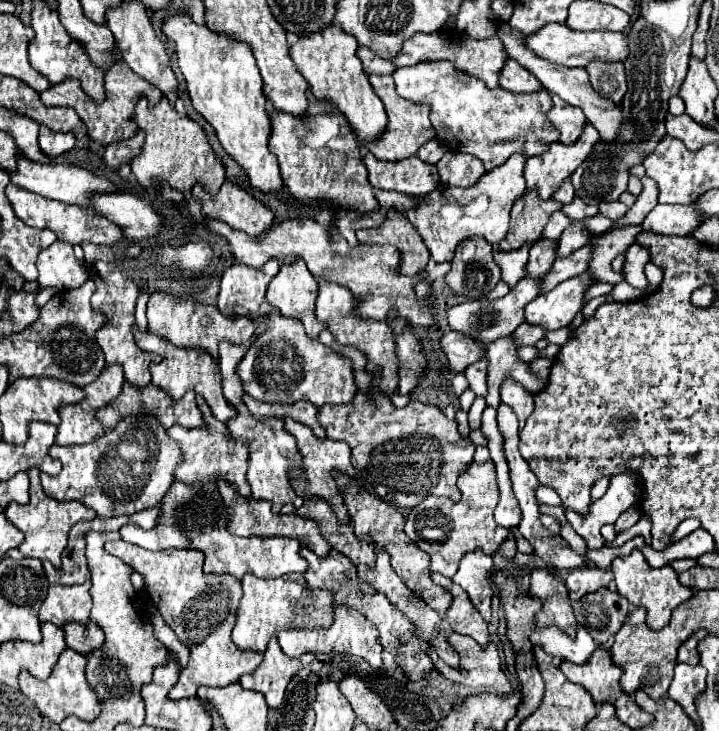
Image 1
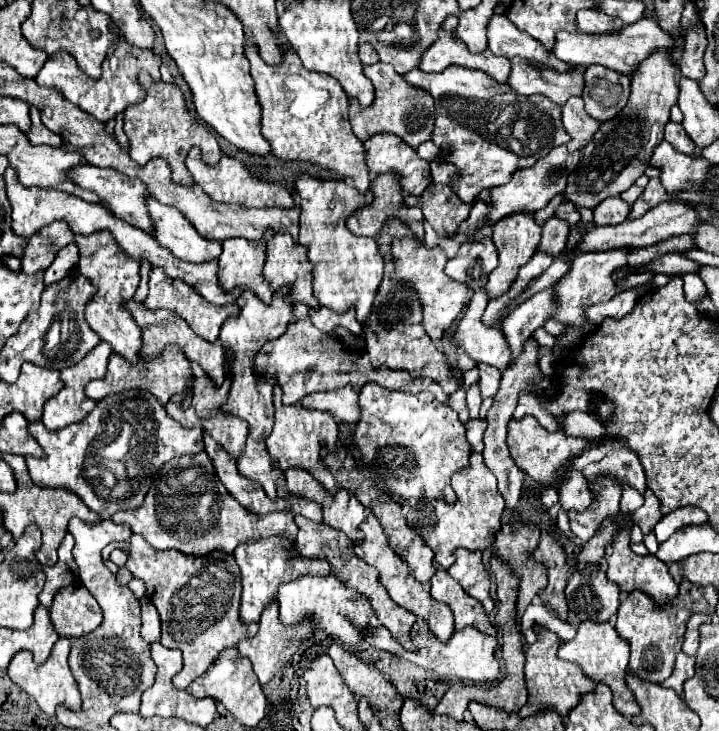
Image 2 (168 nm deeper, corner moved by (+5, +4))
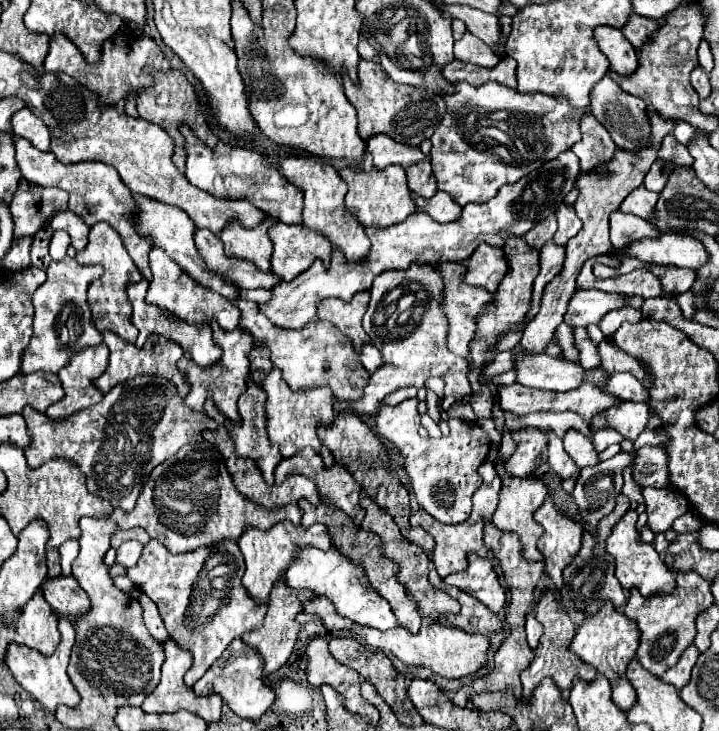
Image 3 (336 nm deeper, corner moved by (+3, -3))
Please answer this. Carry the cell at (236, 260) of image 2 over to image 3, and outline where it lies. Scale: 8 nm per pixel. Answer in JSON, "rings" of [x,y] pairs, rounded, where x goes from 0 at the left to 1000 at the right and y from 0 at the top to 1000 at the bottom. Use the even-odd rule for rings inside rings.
{"rings":[[[380,297],[366,300],[357,311],[341,311],[332,302],[316,305],[316,311],[305,319],[313,343],[318,349],[330,349],[352,357],[360,368],[374,371],[374,354],[380,349],[380,332],[371,321],[371,313],[384,305]]]}

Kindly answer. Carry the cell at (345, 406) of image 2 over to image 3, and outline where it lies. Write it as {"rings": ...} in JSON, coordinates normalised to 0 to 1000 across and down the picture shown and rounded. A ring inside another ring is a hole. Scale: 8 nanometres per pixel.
{"rings":[[[602,360],[572,363],[569,368],[549,368],[527,376],[516,393],[513,423],[505,434],[505,447],[516,458],[516,469],[533,483],[535,499],[527,502],[508,529],[508,543],[488,554],[497,568],[519,568],[533,554],[535,540],[558,532],[586,532],[597,516],[619,518],[619,540],[624,557],[655,538],[650,518],[652,494],[627,483],[622,475],[624,439],[616,428],[616,382]]]}

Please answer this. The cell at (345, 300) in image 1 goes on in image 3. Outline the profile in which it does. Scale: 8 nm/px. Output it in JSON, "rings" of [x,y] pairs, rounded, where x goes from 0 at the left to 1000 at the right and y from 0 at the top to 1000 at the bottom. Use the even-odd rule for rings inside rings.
{"rings":[[[399,215],[391,223],[391,237],[421,259],[424,286],[421,286],[421,308],[438,316],[446,316],[460,327],[466,338],[474,338],[483,354],[505,354],[510,349],[516,332],[503,306],[480,286],[478,269],[484,261],[481,249],[471,242],[463,226],[449,223],[446,218],[430,215]]]}

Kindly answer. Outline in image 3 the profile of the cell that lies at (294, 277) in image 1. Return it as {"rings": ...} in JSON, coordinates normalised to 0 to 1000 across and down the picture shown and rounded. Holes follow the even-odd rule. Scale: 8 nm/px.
{"rings":[[[382,305],[374,313],[374,321],[382,335],[377,371],[394,384],[405,384],[427,371],[441,352],[455,357],[455,349],[460,349],[460,330],[449,319],[433,316],[421,308]]]}

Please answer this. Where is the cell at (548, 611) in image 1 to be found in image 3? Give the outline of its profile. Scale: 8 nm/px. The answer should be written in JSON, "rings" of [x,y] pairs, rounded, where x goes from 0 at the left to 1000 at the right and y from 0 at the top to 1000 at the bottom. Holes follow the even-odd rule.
{"rings":[[[761,674],[755,691],[744,699],[744,713],[755,721],[755,732],[747,740],[747,751],[758,762],[758,778],[775,806],[783,803],[783,778],[794,770],[808,748],[811,718],[789,705],[783,705],[772,688],[769,674]]]}

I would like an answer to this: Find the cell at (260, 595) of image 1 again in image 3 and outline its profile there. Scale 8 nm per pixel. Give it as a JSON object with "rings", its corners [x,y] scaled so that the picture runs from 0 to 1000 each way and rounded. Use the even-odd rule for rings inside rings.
{"rings":[[[399,713],[399,715],[382,715],[374,726],[363,726],[357,721],[341,724],[338,735],[332,737],[332,748],[344,773],[341,787],[338,787],[338,800],[352,819],[357,819],[360,825],[371,822],[371,814],[382,792],[388,792],[388,787],[396,784],[396,778],[405,773],[405,759],[410,759],[410,748],[419,748],[419,746],[435,746],[449,754],[460,748],[460,732],[458,732],[455,718],[438,715],[433,721],[421,721],[421,718],[408,718],[405,713]]]}

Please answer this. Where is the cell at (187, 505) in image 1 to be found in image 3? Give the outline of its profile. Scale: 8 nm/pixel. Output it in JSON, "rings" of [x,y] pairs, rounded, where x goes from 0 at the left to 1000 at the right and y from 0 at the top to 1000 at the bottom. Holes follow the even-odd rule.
{"rings":[[[280,603],[249,614],[249,620],[216,639],[196,669],[188,696],[171,699],[163,694],[154,702],[163,724],[174,726],[199,721],[210,737],[227,743],[238,756],[255,756],[305,737],[332,737],[341,721],[360,721],[369,726],[385,713],[419,713],[421,702],[410,688],[371,696],[332,674],[316,644],[310,622],[299,617],[302,614],[293,606]]]}

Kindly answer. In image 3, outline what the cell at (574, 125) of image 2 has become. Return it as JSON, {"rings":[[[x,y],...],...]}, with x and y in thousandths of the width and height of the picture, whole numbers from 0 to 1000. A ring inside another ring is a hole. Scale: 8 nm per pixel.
{"rings":[[[825,157],[811,160],[808,182],[811,182],[811,190],[805,196],[800,196],[800,201],[794,201],[794,207],[805,215],[808,234],[822,237],[836,223],[850,220],[858,201],[853,196],[853,190],[847,187],[844,176]]]}

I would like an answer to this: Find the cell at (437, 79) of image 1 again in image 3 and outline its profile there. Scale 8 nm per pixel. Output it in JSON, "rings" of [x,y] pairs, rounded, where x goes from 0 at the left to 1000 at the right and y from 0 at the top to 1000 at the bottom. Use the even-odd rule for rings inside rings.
{"rings":[[[633,114],[633,127],[619,130],[622,157],[599,187],[599,226],[608,242],[611,261],[624,264],[641,283],[655,275],[677,275],[691,267],[694,256],[716,250],[733,237],[750,231],[755,223],[772,218],[808,190],[805,166],[822,149],[797,146],[789,135],[766,133],[758,127],[722,127],[697,114],[675,114],[672,119],[655,119],[652,114]]]}

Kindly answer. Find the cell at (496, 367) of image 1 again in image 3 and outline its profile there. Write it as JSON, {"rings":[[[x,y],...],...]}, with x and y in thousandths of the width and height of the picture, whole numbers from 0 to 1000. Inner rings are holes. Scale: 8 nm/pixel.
{"rings":[[[800,398],[800,409],[794,409],[786,442],[794,447],[816,447],[830,445],[847,425],[869,420],[872,404],[841,401],[841,398]]]}

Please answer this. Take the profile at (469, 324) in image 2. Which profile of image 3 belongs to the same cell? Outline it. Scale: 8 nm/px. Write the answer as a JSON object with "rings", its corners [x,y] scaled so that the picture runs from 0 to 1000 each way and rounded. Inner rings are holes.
{"rings":[[[741,486],[739,491],[719,491],[716,497],[722,524],[761,535],[794,535],[808,529],[811,521],[839,529],[850,516],[839,505],[811,505],[808,499],[783,488]]]}

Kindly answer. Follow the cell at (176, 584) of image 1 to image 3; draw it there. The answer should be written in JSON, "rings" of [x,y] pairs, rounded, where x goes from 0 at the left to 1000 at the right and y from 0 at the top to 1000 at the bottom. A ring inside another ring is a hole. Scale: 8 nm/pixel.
{"rings":[[[307,737],[271,754],[241,759],[221,740],[207,740],[188,776],[177,778],[177,789],[191,806],[204,811],[221,830],[224,847],[235,869],[268,893],[268,912],[257,921],[257,934],[268,940],[274,929],[296,910],[327,871],[352,863],[366,852],[371,828],[355,825],[335,798],[341,781],[338,759],[330,740]]]}

